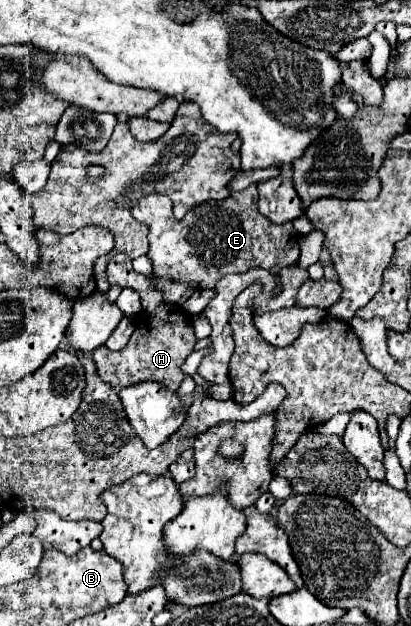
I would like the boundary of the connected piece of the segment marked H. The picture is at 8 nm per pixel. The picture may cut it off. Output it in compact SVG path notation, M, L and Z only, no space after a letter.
M116 254L108 262L106 278L110 280L110 284L118 284L122 288L126 286L134 288L142 298L142 312L136 316L138 330L134 330L126 348L112 352L110 348L100 346L94 350L94 362L96 362L98 376L116 390L122 386L132 386L138 382L152 380L176 392L186 376L182 372L182 364L188 358L188 354L194 352L194 346L198 340L194 334L190 316L180 306L164 300L162 292L156 288L154 276L144 276L144 274L134 272L132 260L126 254Z

